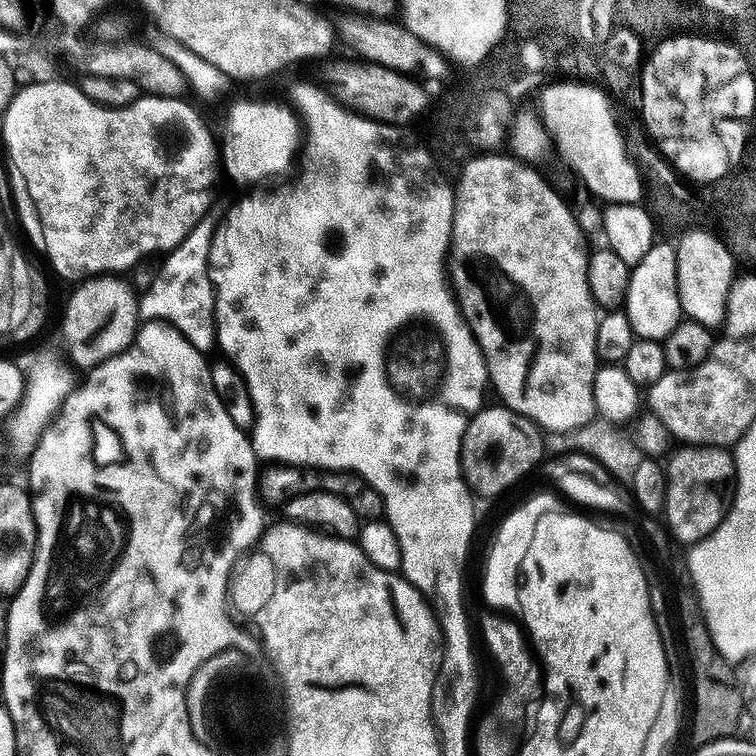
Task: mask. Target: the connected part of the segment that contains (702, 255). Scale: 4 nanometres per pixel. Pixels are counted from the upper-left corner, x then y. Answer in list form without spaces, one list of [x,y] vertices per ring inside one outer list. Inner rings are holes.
[[[689,228],[679,233],[680,241],[675,241],[676,249],[676,277],[678,278],[678,298],[680,299],[681,313],[687,319],[698,322],[702,326],[716,330],[723,325],[728,295],[732,281],[738,275],[738,267],[731,252],[717,233],[703,228]]]

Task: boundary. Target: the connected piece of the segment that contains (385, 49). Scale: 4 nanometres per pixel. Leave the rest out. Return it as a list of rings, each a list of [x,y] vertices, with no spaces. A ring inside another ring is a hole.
[[[344,14],[341,15],[341,17],[340,24],[338,20],[339,39],[343,41],[343,43],[345,40],[345,42],[360,55],[357,57],[363,58],[369,64],[381,64],[395,72],[415,74],[425,81],[440,80],[447,74],[448,68],[450,69],[449,61],[445,59],[445,57],[441,56],[436,49],[431,48],[430,45],[424,41],[423,36],[416,36],[413,32],[409,31],[408,28],[405,28],[403,23],[396,22],[396,24],[390,24],[392,22],[386,18],[369,18],[366,16],[357,16],[355,14]]]

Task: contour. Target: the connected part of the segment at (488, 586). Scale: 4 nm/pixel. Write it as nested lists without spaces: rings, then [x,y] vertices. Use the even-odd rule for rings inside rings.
[[[559,495],[532,496],[525,504],[520,504],[500,524],[496,537],[492,540],[492,549],[488,552],[488,561],[484,568],[488,573],[484,576],[484,600],[489,609],[499,610],[507,614],[524,630],[528,628],[528,616],[524,616],[524,560],[528,560],[528,552],[536,540],[536,532],[540,528],[540,520],[544,516],[573,516],[575,507],[569,506]]]

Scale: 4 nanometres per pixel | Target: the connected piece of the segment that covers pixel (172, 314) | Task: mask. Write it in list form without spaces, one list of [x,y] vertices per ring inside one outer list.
[[[214,206],[195,224],[190,232],[159,265],[153,285],[137,299],[137,317],[144,322],[161,322],[175,326],[191,344],[203,353],[215,347],[216,328],[213,318],[215,292],[210,282],[208,258],[213,234],[223,221],[223,209]]]

